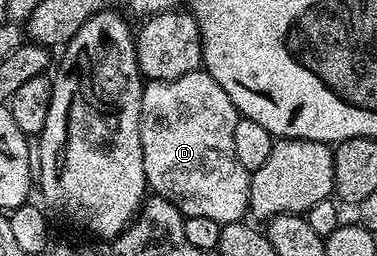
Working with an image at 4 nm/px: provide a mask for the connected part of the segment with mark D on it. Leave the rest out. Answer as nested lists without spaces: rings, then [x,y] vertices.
[[[206,71],[181,75],[172,81],[147,81],[143,87],[139,126],[150,192],[176,205],[184,217],[205,215],[217,219],[222,226],[244,220],[249,213],[251,182],[249,171],[241,167],[234,150],[234,128],[240,116],[229,95]]]

